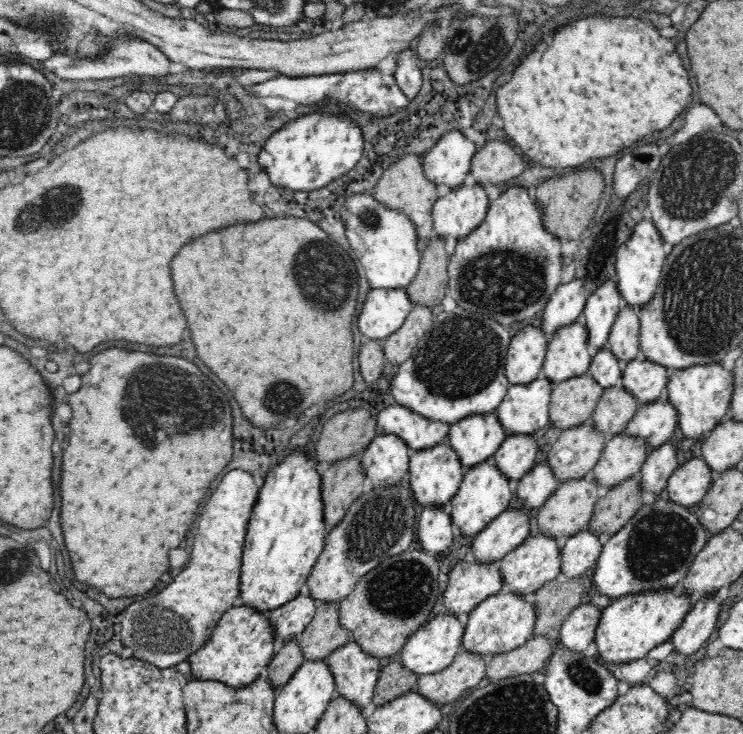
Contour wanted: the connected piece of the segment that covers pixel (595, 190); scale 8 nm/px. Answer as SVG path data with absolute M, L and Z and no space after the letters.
M572 170L570 174L564 172L560 177L541 182L536 187L536 201L541 208L544 228L559 240L571 240L578 242L584 235L588 224L600 204L600 197L604 190L604 180L594 170Z

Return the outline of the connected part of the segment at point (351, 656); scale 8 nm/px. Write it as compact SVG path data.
M354 640L336 648L326 659L335 680L336 694L366 710L373 702L382 660L366 654Z

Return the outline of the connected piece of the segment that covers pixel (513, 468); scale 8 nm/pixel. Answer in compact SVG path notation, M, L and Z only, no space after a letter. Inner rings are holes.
M523 434L507 435L496 454L492 457L493 462L506 479L510 479L512 484L520 481L523 476L532 471L536 464L536 444L535 436L524 436Z

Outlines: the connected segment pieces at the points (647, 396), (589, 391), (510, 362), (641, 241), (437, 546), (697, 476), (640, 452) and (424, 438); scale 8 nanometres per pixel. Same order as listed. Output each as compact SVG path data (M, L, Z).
M643 357L624 364L620 384L637 400L637 410L644 402L663 398L668 382L666 368Z
M591 374L574 376L553 387L549 422L556 428L572 428L592 418L603 388Z
M530 321L511 336L504 366L511 385L530 384L542 375L547 344L545 332Z
M640 220L634 226L630 238L616 251L617 289L626 305L629 304L632 308L638 307L639 310L646 302L652 300L659 285L665 258L664 241L655 224L652 221Z
M424 507L418 520L415 547L432 556L447 552L454 538L452 523L448 507Z
M688 457L668 480L669 500L680 507L690 509L702 503L712 484L712 471L706 461Z
M625 431L608 438L604 450L602 450L602 454L600 454L600 458L592 471L594 481L596 481L596 485L600 487L600 490L602 492L608 491L640 473L647 457L646 452L648 450L646 450L646 446L647 444L643 438L630 436L625 434Z
M399 404L382 409L382 412L379 412L378 416L375 416L375 419L378 435L395 434L408 445L410 451L428 450L428 448L432 448L436 444L442 444L446 441L450 426L450 424L446 424L445 422L436 422L435 420L424 418L413 410Z

